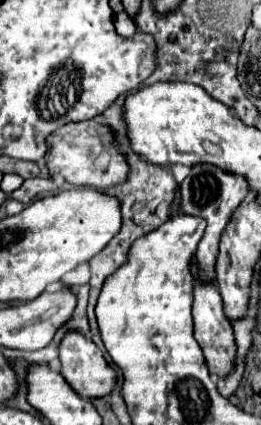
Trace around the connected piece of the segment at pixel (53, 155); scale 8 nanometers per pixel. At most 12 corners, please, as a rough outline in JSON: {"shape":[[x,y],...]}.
{"shape":[[97,119],[49,135],[49,173],[107,189],[129,171]]}

